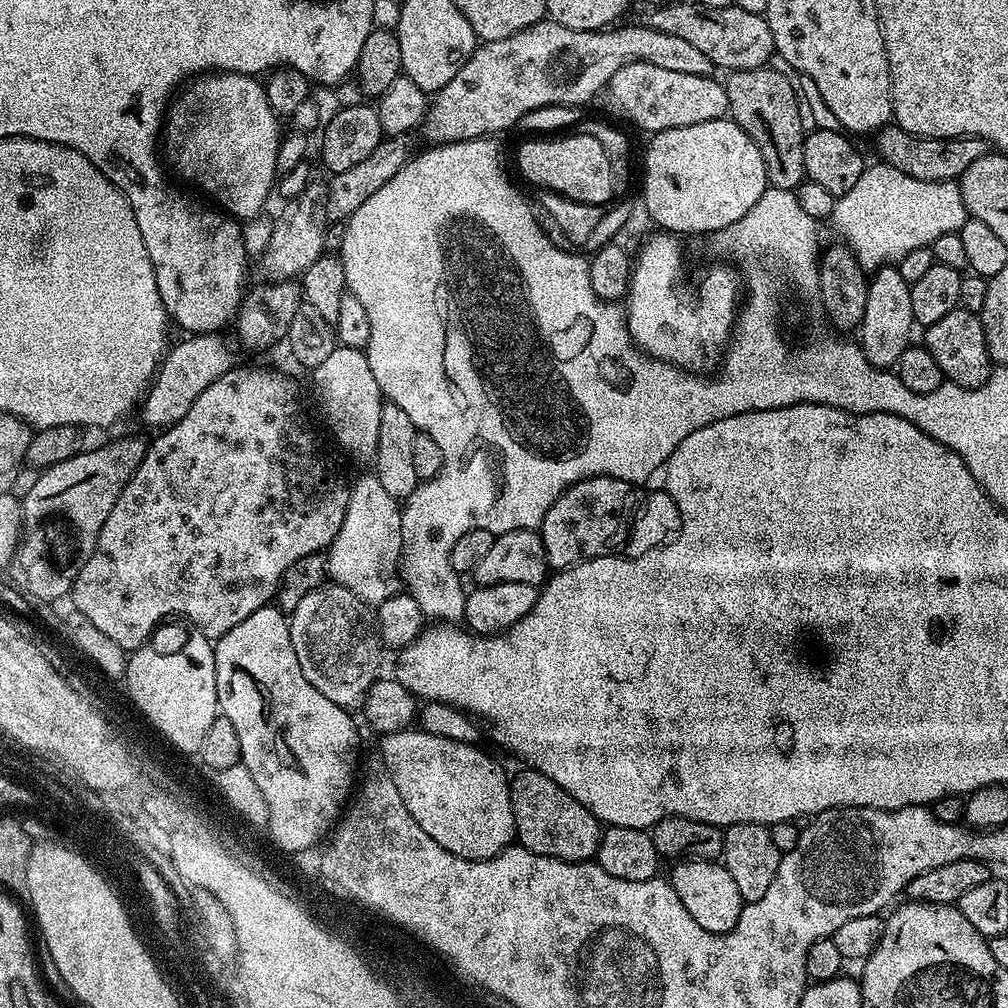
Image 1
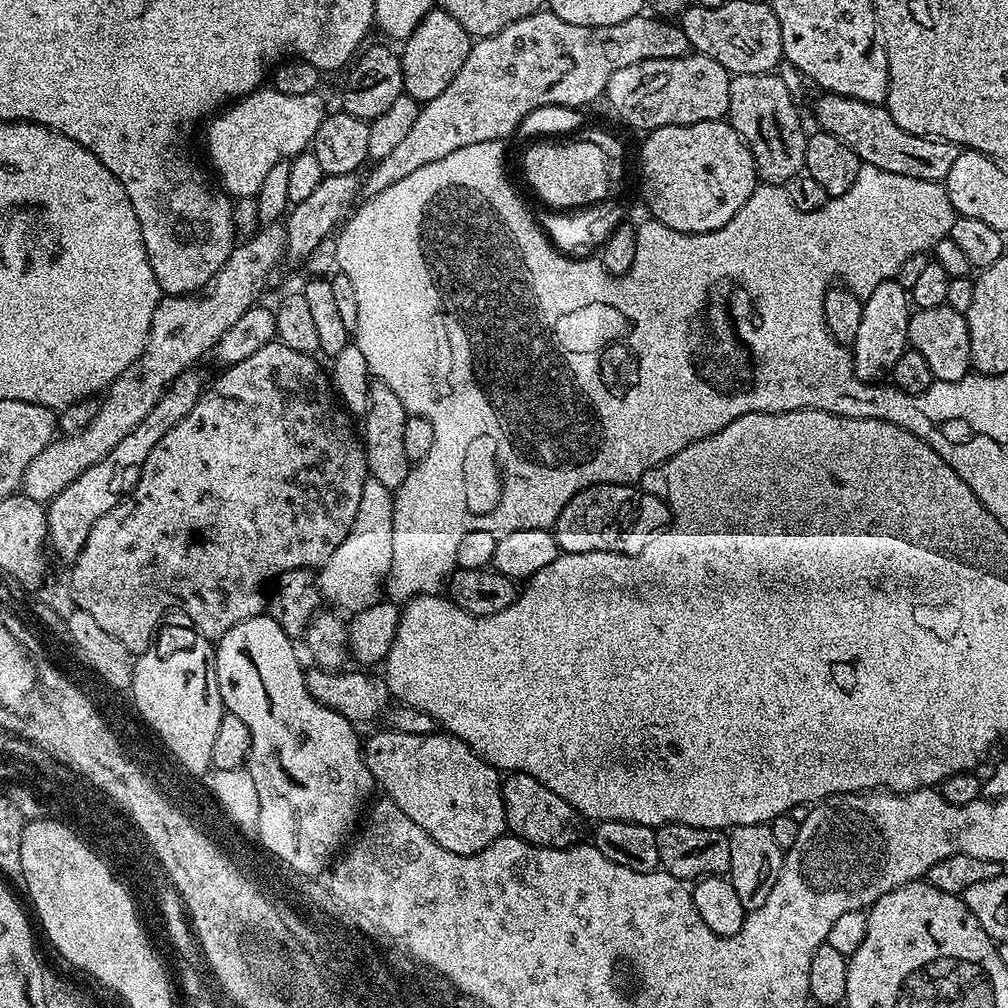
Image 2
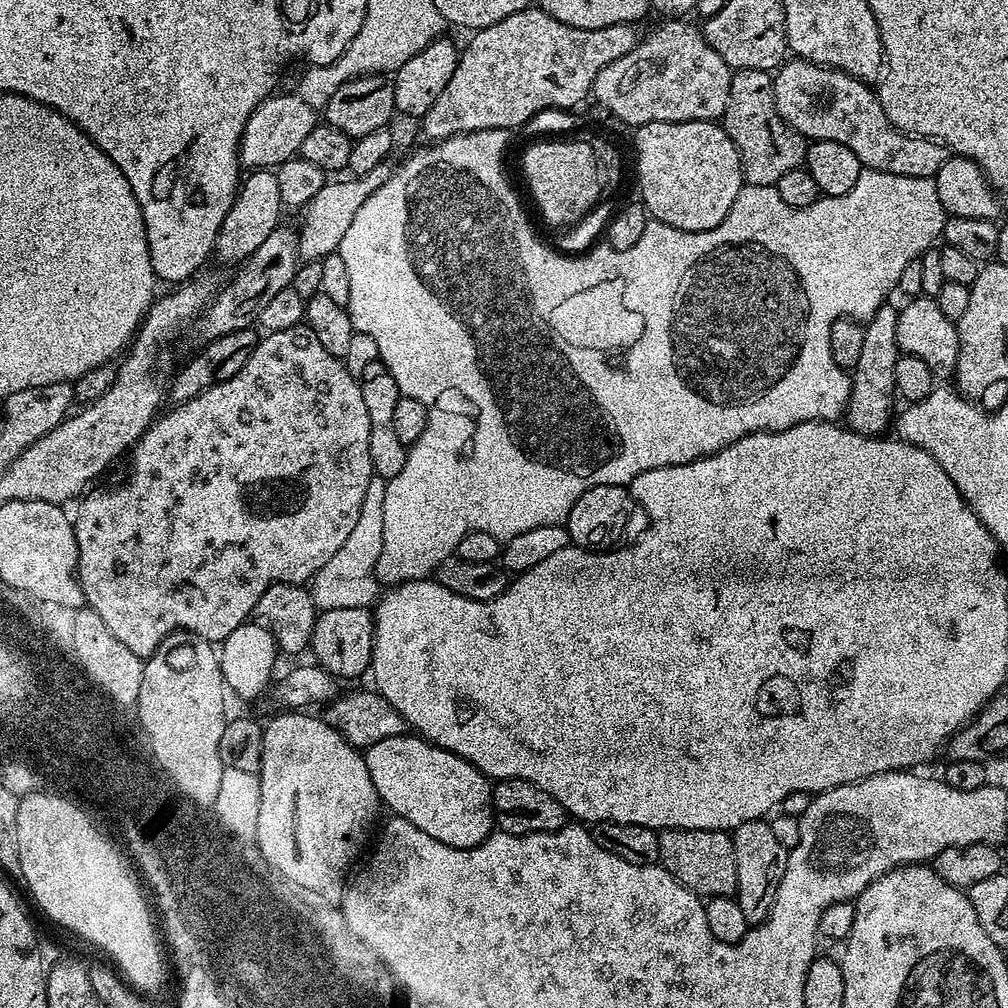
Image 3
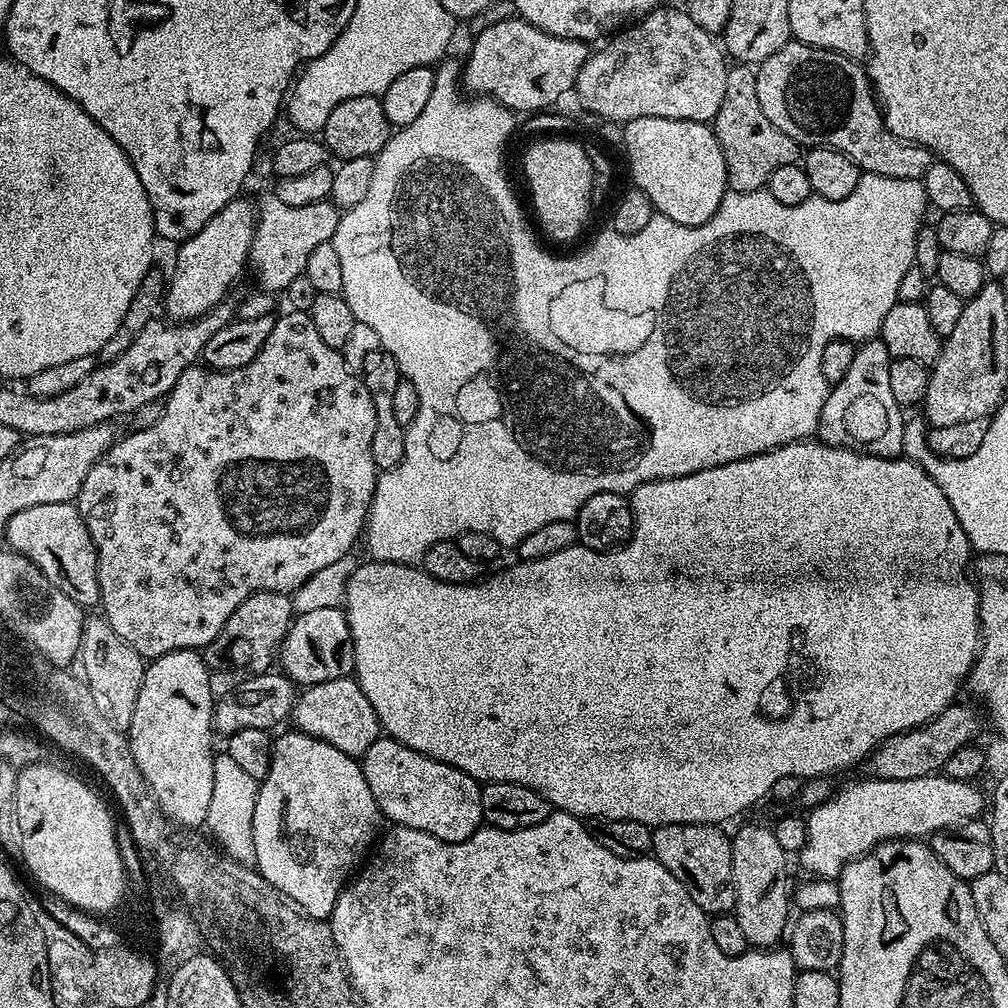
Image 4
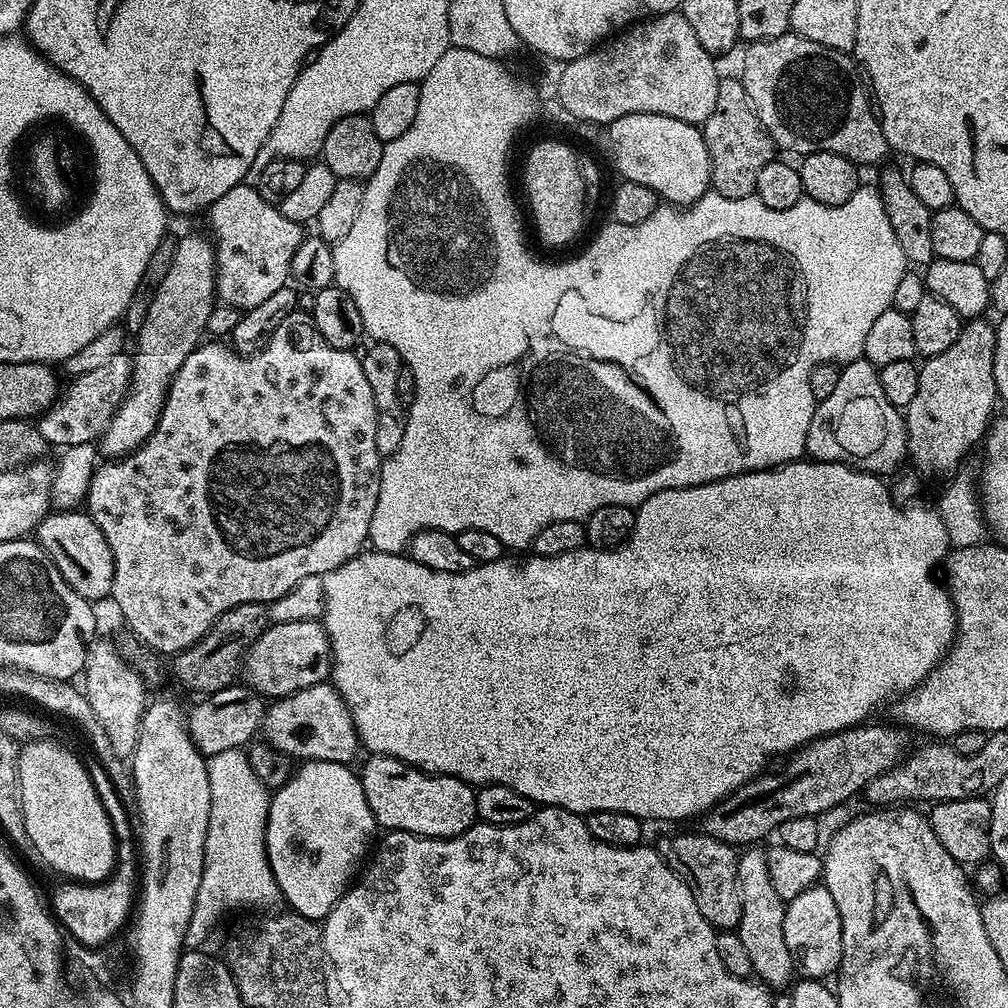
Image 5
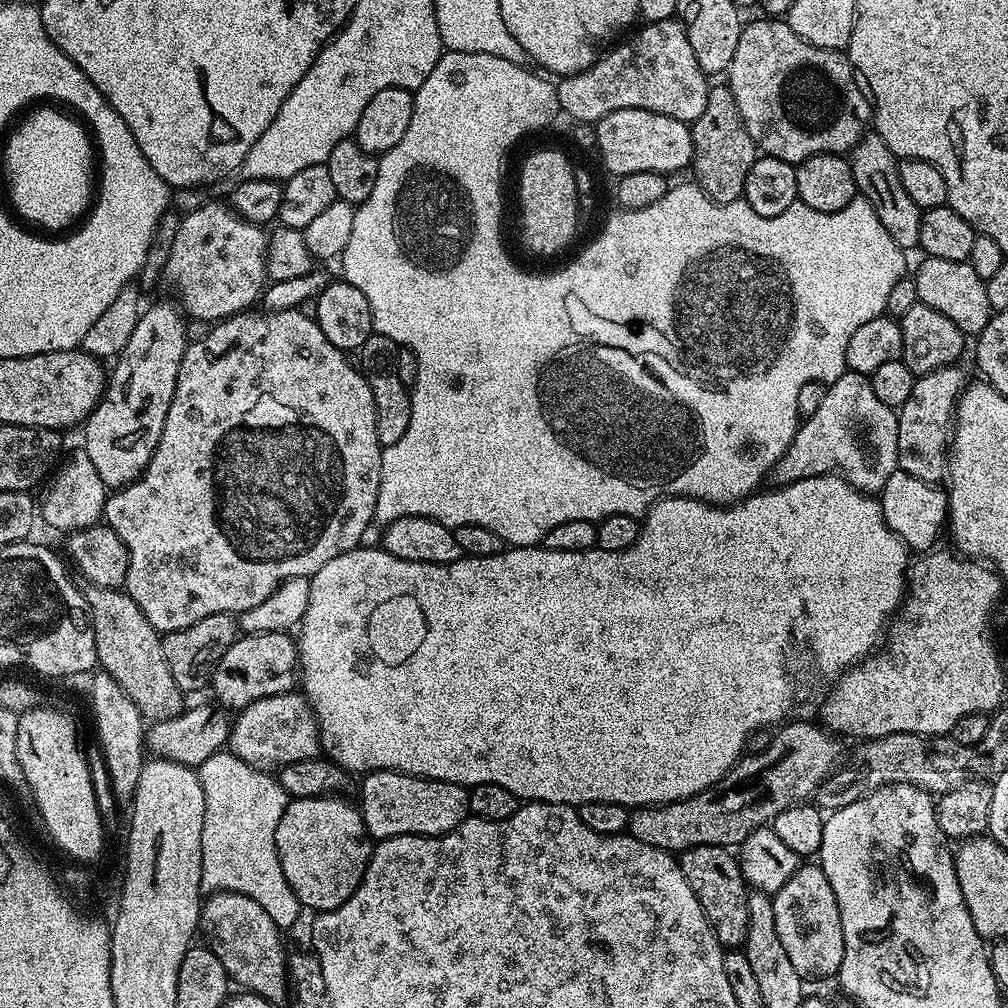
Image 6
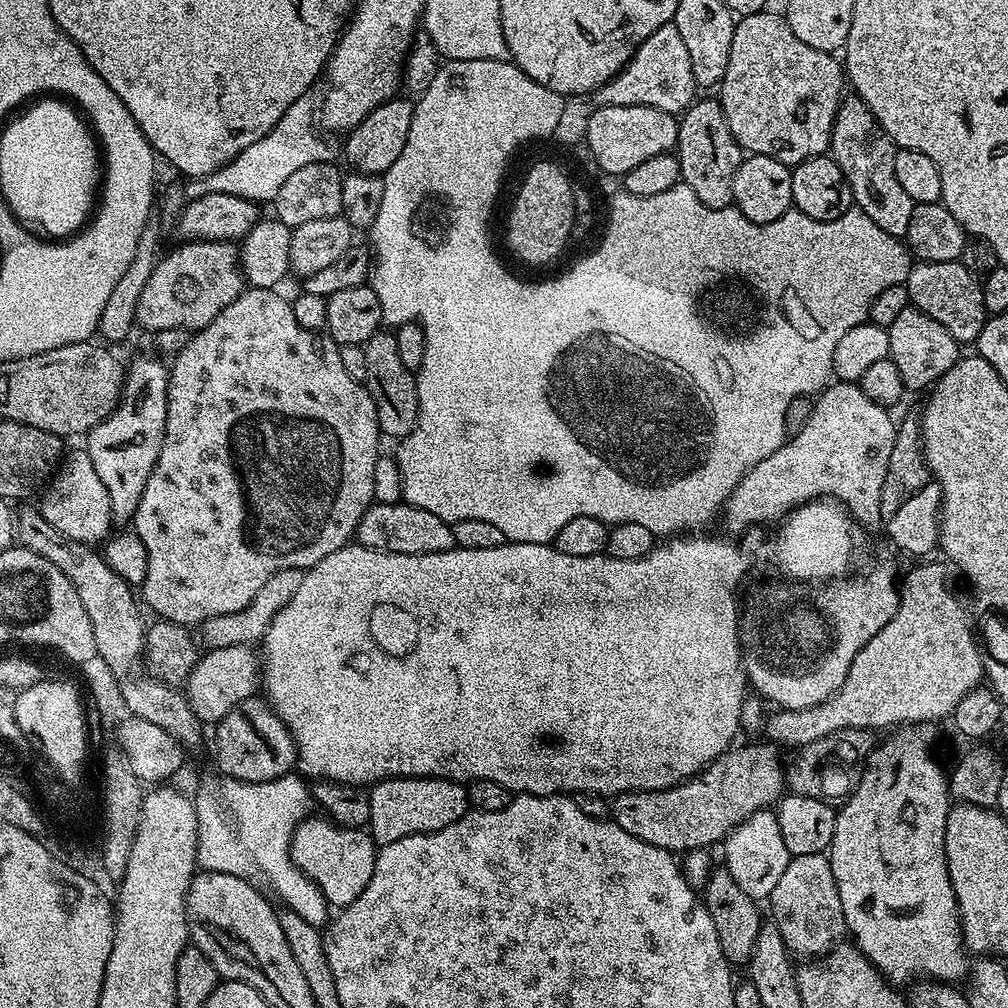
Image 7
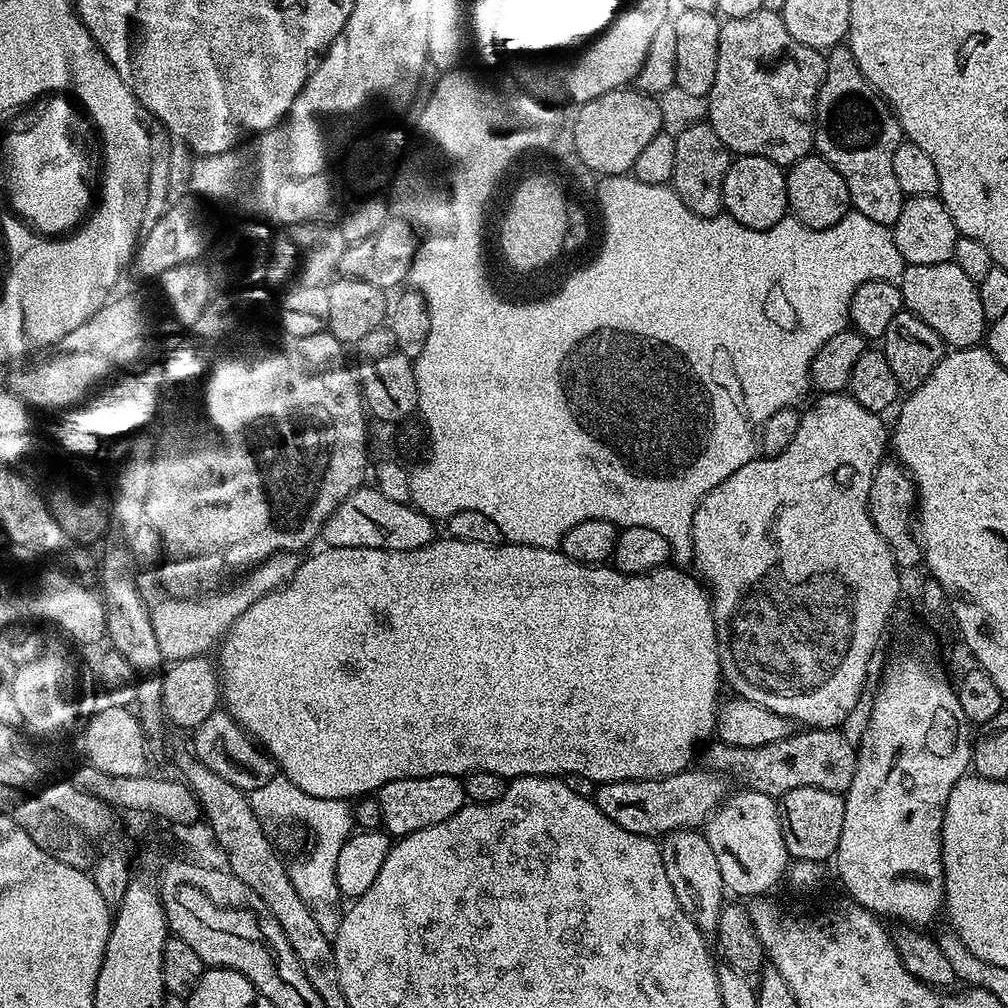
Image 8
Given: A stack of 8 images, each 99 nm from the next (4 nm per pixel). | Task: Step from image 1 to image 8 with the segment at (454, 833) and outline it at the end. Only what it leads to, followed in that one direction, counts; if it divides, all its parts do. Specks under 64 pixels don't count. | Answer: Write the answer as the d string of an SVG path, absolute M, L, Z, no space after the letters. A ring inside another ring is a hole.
M407 776L394 782L386 782L379 790L378 799L382 806L383 831L392 838L409 836L418 830L426 830L426 826L438 826L438 822L446 822L446 818L458 814L458 810L466 803L463 779L455 776L423 776L422 778Z

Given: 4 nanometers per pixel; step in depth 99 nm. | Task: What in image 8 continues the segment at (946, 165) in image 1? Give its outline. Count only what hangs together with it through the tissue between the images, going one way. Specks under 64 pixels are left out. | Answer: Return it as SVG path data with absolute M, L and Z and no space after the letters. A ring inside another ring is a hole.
M763 10L750 18L725 19L718 38L718 74L707 94L707 123L722 138L728 151L736 156L770 158L781 166L791 166L813 151L816 139L816 99L824 81L826 56L823 51L802 46L790 38L786 22L778 12Z

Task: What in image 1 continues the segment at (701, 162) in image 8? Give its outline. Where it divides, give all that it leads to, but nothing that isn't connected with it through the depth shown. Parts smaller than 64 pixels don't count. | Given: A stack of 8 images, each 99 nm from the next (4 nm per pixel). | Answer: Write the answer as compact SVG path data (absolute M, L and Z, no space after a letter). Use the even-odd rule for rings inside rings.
M770 66L731 73L727 77L728 110L736 125L756 143L766 162L768 182L774 188L796 187L804 175L804 138L802 114L798 114L797 85Z

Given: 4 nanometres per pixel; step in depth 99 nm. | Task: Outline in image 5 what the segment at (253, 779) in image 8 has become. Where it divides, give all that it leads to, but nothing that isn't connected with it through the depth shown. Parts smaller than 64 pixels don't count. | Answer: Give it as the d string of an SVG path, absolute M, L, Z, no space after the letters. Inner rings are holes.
M328 682L273 699L264 710L262 736L276 751L300 762L325 760L351 765L356 751L359 753L362 748L346 702L339 690Z

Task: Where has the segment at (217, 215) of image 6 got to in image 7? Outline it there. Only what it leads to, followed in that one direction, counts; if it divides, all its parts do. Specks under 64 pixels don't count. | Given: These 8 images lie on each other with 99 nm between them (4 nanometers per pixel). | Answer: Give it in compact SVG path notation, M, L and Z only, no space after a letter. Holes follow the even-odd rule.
M222 240L180 242L173 252L165 251L156 261L150 282L146 282L142 294L138 294L136 324L144 327L148 334L175 328L205 328L240 296L245 287L240 253L235 243Z

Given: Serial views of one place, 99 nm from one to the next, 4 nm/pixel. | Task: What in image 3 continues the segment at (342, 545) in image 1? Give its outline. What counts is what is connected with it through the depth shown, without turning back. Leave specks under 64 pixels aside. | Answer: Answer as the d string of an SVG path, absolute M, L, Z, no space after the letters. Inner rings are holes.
M373 475L370 486L366 486L366 499L358 514L354 531L347 536L338 554L313 574L310 593L317 609L346 610L347 608L368 608L377 599L378 581L374 575L378 554L382 554L382 506L386 503L385 480Z

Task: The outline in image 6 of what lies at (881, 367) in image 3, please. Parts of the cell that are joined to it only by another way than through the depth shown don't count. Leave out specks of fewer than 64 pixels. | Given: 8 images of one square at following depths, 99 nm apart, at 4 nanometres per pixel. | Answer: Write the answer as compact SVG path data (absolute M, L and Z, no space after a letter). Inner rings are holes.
M845 371L832 384L827 385L828 393L822 398L822 406L814 410L796 429L794 442L786 450L786 454L774 469L775 483L783 486L811 476L826 476L839 474L847 484L852 484L860 492L880 494L886 486L890 474L898 469L898 422L897 413L886 402L874 394L874 386L869 377L860 372Z

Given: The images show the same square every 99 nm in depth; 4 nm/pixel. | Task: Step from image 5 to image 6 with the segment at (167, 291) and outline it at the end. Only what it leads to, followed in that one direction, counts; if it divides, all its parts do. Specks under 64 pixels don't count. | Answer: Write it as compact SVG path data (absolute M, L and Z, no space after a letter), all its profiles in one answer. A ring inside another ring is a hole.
M175 303L172 304L156 304L153 308L143 309L138 326L134 326L134 334L130 334L130 342L126 342L120 355L115 357L113 364L116 365L110 368L110 379L104 389L104 396L82 425L82 449L94 462L94 467L108 490L125 488L140 479L156 452L158 438L162 438L162 426L166 426L166 414L174 398L178 370L182 366L184 351L189 346L185 313Z

